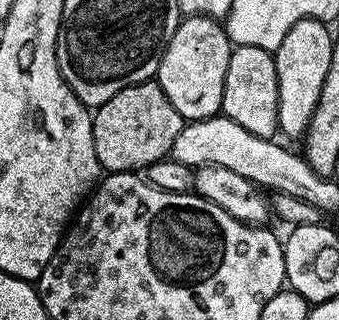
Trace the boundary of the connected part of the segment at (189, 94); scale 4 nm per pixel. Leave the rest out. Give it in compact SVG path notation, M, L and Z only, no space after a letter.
M186 16L179 21L176 32L172 32L172 40L168 40L160 60L156 81L164 96L172 100L172 108L176 108L186 122L213 118L221 111L231 49L226 27L216 18Z

